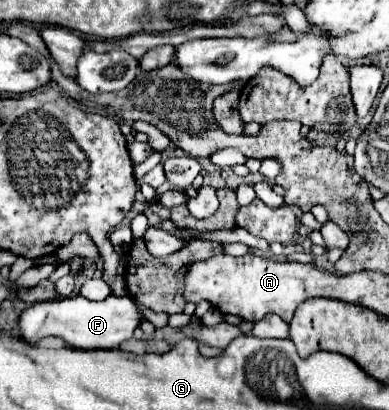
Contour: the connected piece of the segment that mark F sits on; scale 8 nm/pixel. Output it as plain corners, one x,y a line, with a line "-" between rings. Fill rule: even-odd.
81,295
67,297
49,303
33,303
19,315
19,337
29,343
37,343
47,337
59,337
73,349
115,349
123,341
133,337
141,315
137,313
131,297
109,295
103,301
89,301

